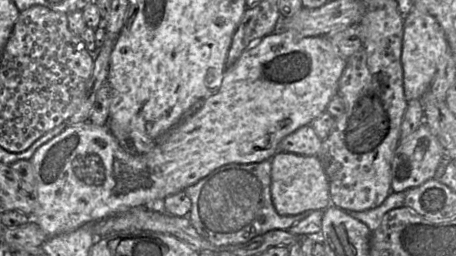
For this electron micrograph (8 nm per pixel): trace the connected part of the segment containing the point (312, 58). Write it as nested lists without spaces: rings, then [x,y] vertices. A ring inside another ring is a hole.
[[[287,31],[279,34],[272,33],[256,41],[243,51],[240,57],[226,68],[218,90],[169,132],[155,140],[155,146],[146,154],[134,155],[124,150],[107,125],[98,126],[91,122],[84,122],[67,127],[59,135],[40,146],[30,159],[36,180],[35,210],[29,216],[30,222],[36,223],[48,237],[53,237],[73,231],[85,223],[96,222],[131,208],[158,207],[167,196],[184,191],[187,187],[195,184],[200,179],[224,165],[259,163],[264,160],[270,160],[276,153],[277,146],[284,137],[305,125],[310,125],[326,111],[331,98],[338,93],[338,82],[345,66],[346,59],[335,49],[329,36],[305,37]]]

